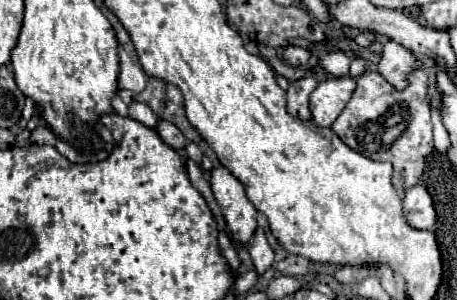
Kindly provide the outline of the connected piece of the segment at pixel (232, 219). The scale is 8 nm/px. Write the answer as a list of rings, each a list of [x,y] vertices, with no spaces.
[[[224,166],[210,170],[210,188],[214,192],[216,202],[222,206],[224,220],[230,228],[232,240],[236,242],[250,242],[256,230],[256,208],[246,198],[244,186],[236,180]]]

